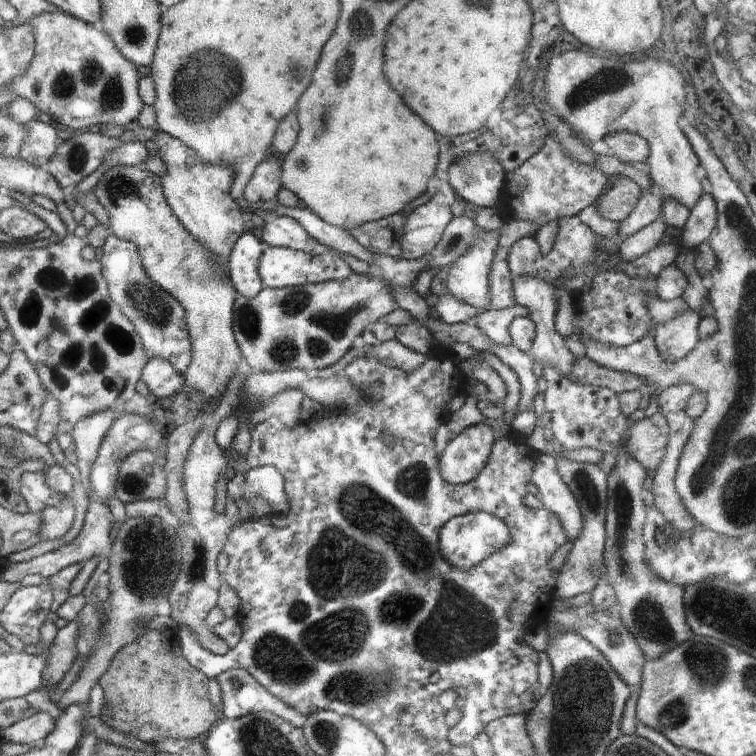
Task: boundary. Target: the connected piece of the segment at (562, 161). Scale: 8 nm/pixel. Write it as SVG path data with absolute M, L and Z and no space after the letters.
M550 133L545 145L512 171L511 180L505 180L501 188L500 206L492 208L502 220L532 221L546 225L550 220L578 215L581 210L594 206L597 198L605 192L610 177L595 164L577 163L567 155L561 142Z

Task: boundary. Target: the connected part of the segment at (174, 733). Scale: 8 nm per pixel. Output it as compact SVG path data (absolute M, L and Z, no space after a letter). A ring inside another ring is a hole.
M155 629L146 630L137 640L126 644L116 652L108 669L99 679L106 698L105 707L110 710L110 714L100 715L102 722L116 731L130 734L145 743L158 743L166 738L203 739L220 719L220 714L215 711L208 696L209 678L191 666L181 655L179 640L174 642L169 637L168 629L163 632L157 632Z

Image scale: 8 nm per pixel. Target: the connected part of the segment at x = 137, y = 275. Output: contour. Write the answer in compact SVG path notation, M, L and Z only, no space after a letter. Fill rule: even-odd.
M111 233L102 249L102 276L108 284L109 296L140 336L145 357L168 360L179 374L184 375L192 362L184 308L170 292L160 289L150 280L142 267L136 246L130 241L118 239Z

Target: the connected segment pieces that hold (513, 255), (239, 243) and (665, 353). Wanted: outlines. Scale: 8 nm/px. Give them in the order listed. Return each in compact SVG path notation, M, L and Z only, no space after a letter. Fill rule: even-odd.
M524 235L509 248L507 263L512 275L538 276L548 270L548 255L540 253L535 235Z
M250 231L242 233L234 243L229 258L228 274L238 295L252 299L263 290L259 262L264 249L264 242Z
M688 307L676 318L672 318L664 324L656 324L654 346L660 354L660 358L666 360L668 364L674 364L678 360L686 358L699 340L697 329L701 320L698 312Z

